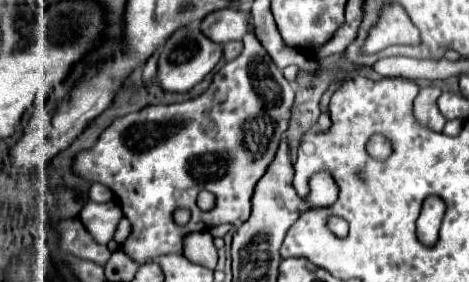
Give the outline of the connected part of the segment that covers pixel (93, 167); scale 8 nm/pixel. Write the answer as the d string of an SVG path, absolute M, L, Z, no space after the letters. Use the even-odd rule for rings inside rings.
M253 30L245 34L243 44L243 52L235 60L227 62L219 72L215 72L211 86L203 94L169 106L147 106L139 112L117 118L89 150L83 150L75 156L75 162L71 166L73 174L87 180L89 184L99 182L107 186L119 202L123 216L127 216L127 220L131 222L131 234L119 246L119 252L127 254L137 264L151 262L153 258L163 254L183 254L183 238L191 232L209 230L211 220L215 226L225 222L239 226L243 220L249 218L255 182L265 174L281 138L285 136L285 130L289 128L291 104L295 94L283 72L275 66L269 54L261 48L259 40L253 36ZM247 122L251 138L261 138L261 152L253 152L245 142ZM201 190L209 190L215 194L213 210L205 212L197 206L197 194ZM175 208L191 210L191 220L187 226L177 226L173 222L171 214Z

